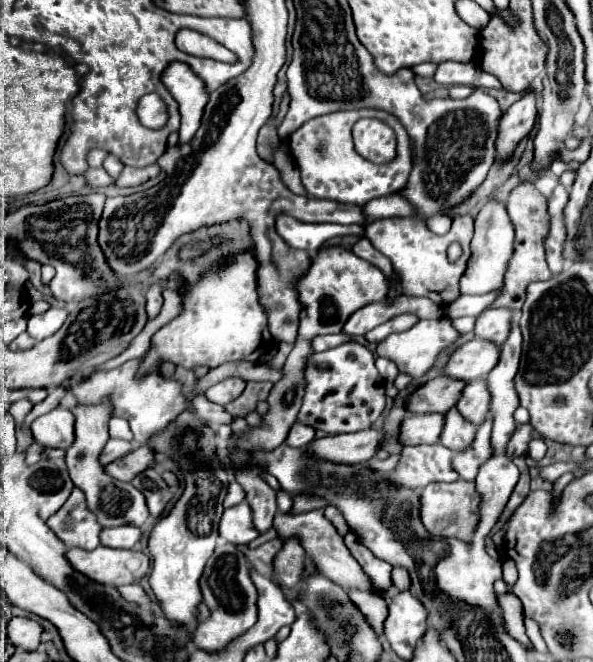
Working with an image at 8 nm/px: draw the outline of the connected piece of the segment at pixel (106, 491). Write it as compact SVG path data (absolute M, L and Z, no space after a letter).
M100 403L96 407L80 407L74 405L72 409L76 417L76 441L66 451L66 467L76 487L80 487L86 493L88 509L98 517L98 523L102 527L118 527L118 525L134 525L140 527L148 519L146 511L146 497L142 491L138 491L134 485L116 481L110 477L100 465L98 457L110 439L108 435L108 421L110 421L110 407L108 403Z

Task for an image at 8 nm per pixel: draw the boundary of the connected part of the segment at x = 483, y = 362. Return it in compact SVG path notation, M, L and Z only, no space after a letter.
M472 339L454 351L444 369L444 375L452 375L464 381L486 377L500 359L498 349L500 347L492 341Z

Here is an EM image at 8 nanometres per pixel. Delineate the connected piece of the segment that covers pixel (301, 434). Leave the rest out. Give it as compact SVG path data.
M294 423L294 425L292 425L292 431L288 433L286 443L288 443L290 447L304 447L304 445L308 445L310 441L314 441L314 435L316 435L316 429L314 429L314 427L304 425L304 423Z

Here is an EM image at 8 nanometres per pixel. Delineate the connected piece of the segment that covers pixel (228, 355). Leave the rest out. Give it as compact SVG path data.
M240 253L230 257L230 265L208 271L184 297L184 311L164 325L152 337L152 349L146 353L140 371L158 371L162 361L194 369L198 365L218 367L226 361L248 359L258 361L264 347L272 343L264 309L256 303L256 257L254 253Z

